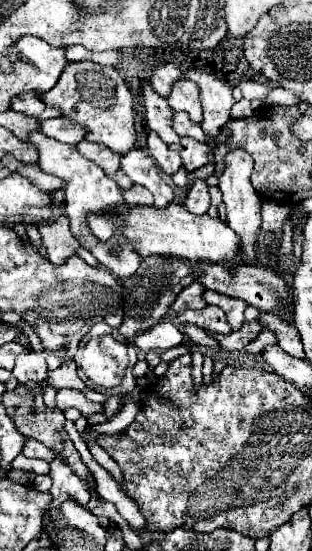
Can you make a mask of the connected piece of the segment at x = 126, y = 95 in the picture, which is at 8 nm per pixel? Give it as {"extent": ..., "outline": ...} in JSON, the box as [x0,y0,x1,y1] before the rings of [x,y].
{"extent":[41,60,137,156],"outline":[[[89,60],[67,64],[55,88],[51,88],[51,92],[41,94],[41,100],[45,104],[55,104],[57,108],[63,108],[65,118],[71,118],[87,126],[89,142],[105,144],[107,148],[111,148],[121,156],[135,146],[137,128],[135,128],[133,96],[129,92],[129,86],[113,66],[101,66]]]}

